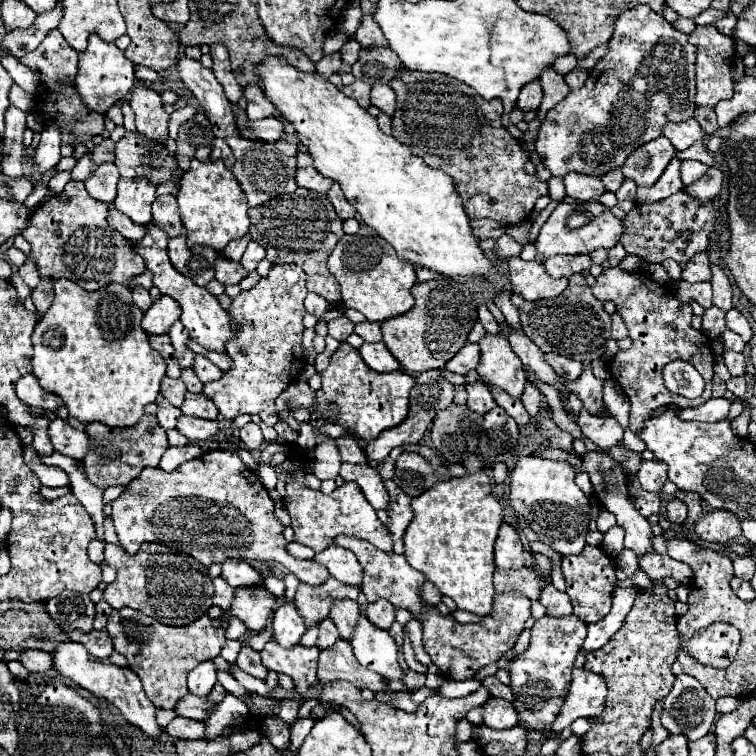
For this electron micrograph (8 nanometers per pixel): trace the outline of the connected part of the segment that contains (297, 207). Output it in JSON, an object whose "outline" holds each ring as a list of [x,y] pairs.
{"outline":[[[296,189],[286,197],[274,197],[274,201],[266,201],[266,205],[258,205],[248,209],[250,215],[250,237],[258,241],[266,249],[266,259],[272,265],[294,263],[300,265],[306,275],[308,291],[322,295],[328,303],[340,303],[340,285],[332,277],[326,267],[326,261],[334,249],[334,245],[342,239],[342,219],[336,215],[328,197],[322,193],[314,193],[310,189]]]}

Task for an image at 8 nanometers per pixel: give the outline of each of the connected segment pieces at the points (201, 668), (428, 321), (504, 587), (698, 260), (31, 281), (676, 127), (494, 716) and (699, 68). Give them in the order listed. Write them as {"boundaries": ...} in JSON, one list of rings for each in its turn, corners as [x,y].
{"boundaries":[[[[212,661],[200,663],[190,675],[188,675],[188,691],[198,697],[206,697],[216,683],[216,667]]],[[[446,277],[416,283],[414,299],[416,305],[408,313],[404,313],[402,317],[386,319],[382,323],[384,343],[408,373],[444,369],[446,361],[450,361],[464,347],[470,329],[478,321],[476,299],[464,289],[450,287]]],[[[496,569],[494,573],[494,591],[496,593],[510,593],[520,591],[532,601],[540,597],[540,575],[534,569],[516,569],[516,571],[502,571]]],[[[706,253],[694,255],[682,269],[682,279],[688,283],[700,283],[700,281],[710,281],[712,271],[710,271],[710,261]]],[[[26,255],[26,261],[24,261],[24,265],[18,269],[18,273],[20,273],[20,277],[26,281],[26,285],[28,285],[30,289],[34,289],[34,287],[38,285],[38,281],[40,281],[40,273],[38,273],[38,269],[36,269],[36,265],[34,265],[34,259],[32,259],[30,255]]],[[[690,119],[690,121],[680,121],[680,123],[670,123],[670,125],[666,125],[664,137],[670,139],[670,143],[674,145],[676,151],[684,151],[684,149],[688,149],[694,141],[702,139],[704,133],[702,133],[698,121],[696,121],[696,119]]],[[[490,697],[484,705],[484,725],[490,729],[510,729],[518,723],[518,715],[514,713],[514,705],[506,699]]],[[[706,25],[706,27],[696,27],[688,35],[688,41],[698,49],[698,53],[696,53],[696,105],[698,107],[716,107],[716,103],[720,99],[732,97],[730,69],[736,59],[734,39],[718,33],[718,29],[714,25]]]]}

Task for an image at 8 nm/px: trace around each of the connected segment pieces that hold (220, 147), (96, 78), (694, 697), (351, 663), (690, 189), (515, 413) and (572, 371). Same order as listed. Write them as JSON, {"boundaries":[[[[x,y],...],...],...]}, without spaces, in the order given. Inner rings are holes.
{"boundaries":[[[[216,139],[214,141],[214,147],[212,147],[212,153],[210,153],[210,159],[216,161],[216,159],[222,159],[224,165],[230,169],[234,165],[234,155],[232,155],[232,149],[222,141],[222,139]]],[[[92,35],[88,39],[88,49],[80,53],[74,87],[76,87],[78,95],[82,97],[82,103],[90,111],[98,111],[104,115],[114,103],[122,101],[132,91],[132,87],[134,87],[134,63],[128,61],[124,57],[124,53],[114,43],[106,43],[98,35]]],[[[678,675],[668,697],[662,703],[662,715],[660,715],[660,723],[662,727],[668,731],[670,737],[684,733],[684,737],[688,741],[696,741],[700,737],[704,737],[716,719],[716,709],[714,709],[716,701],[706,693],[706,689],[702,689],[702,685],[690,677],[690,675]]],[[[338,639],[334,643],[334,647],[330,649],[322,649],[320,651],[320,663],[318,663],[318,675],[322,683],[332,683],[338,679],[350,681],[352,685],[356,685],[358,689],[368,687],[370,691],[378,693],[392,693],[390,687],[382,681],[382,677],[378,677],[378,673],[370,673],[370,669],[362,669],[362,665],[358,665],[350,641],[346,639]]],[[[708,169],[702,179],[694,181],[692,185],[686,187],[686,193],[690,193],[690,197],[694,197],[700,203],[712,203],[714,197],[720,193],[722,187],[722,171],[720,169]]],[[[488,385],[490,387],[490,391],[492,391],[492,397],[494,397],[494,401],[510,415],[510,417],[514,417],[516,419],[516,423],[518,423],[518,427],[526,427],[528,423],[530,423],[530,415],[528,415],[528,411],[524,409],[524,405],[522,405],[522,401],[520,399],[514,399],[514,397],[510,397],[506,391],[502,391],[502,389],[498,389],[496,385]]],[[[550,353],[550,355],[544,355],[546,357],[546,363],[560,375],[560,377],[564,377],[566,381],[570,381],[570,379],[578,379],[580,377],[580,373],[582,373],[582,363],[578,363],[578,361],[574,361],[574,359],[568,359],[568,357],[562,357],[562,355],[554,355],[554,353]]]]}

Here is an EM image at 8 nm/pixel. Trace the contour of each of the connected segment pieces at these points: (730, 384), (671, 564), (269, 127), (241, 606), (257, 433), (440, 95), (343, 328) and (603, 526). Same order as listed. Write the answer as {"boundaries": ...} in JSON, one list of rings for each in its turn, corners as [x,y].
{"boundaries":[[[[732,377],[730,381],[726,381],[726,389],[732,391],[738,397],[744,397],[746,393],[746,379],[744,377]]],[[[646,553],[638,559],[640,569],[650,577],[650,579],[664,579],[672,577],[678,583],[688,585],[692,581],[692,569],[686,563],[680,563],[668,555],[658,555],[658,553]]],[[[266,117],[260,121],[246,121],[246,127],[254,133],[256,139],[268,141],[268,143],[274,143],[276,139],[280,139],[284,135],[282,121],[278,117]]],[[[236,589],[236,599],[232,603],[230,615],[244,621],[248,631],[262,631],[266,619],[272,615],[274,597],[268,589]]],[[[246,423],[242,429],[240,429],[240,441],[246,445],[248,451],[254,451],[254,449],[260,449],[262,443],[264,443],[264,437],[262,437],[262,431],[256,423]]],[[[400,69],[390,87],[396,93],[392,137],[408,145],[432,169],[442,169],[452,177],[470,221],[488,217],[508,227],[530,217],[536,199],[548,193],[548,185],[536,175],[524,173],[528,157],[520,141],[502,125],[500,99],[486,101],[462,81],[408,69]]],[[[346,315],[328,322],[327,327],[328,335],[338,339],[338,341],[346,341],[346,337],[354,333],[354,323]]],[[[600,509],[598,519],[596,519],[596,525],[598,525],[598,531],[600,533],[606,533],[610,527],[616,525],[616,517],[612,517],[612,513],[608,513],[606,509]]]]}

